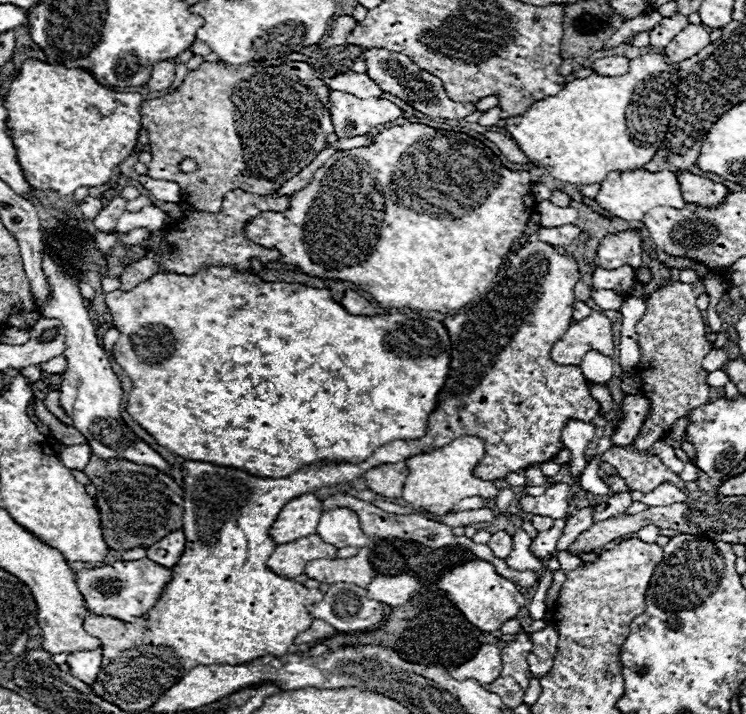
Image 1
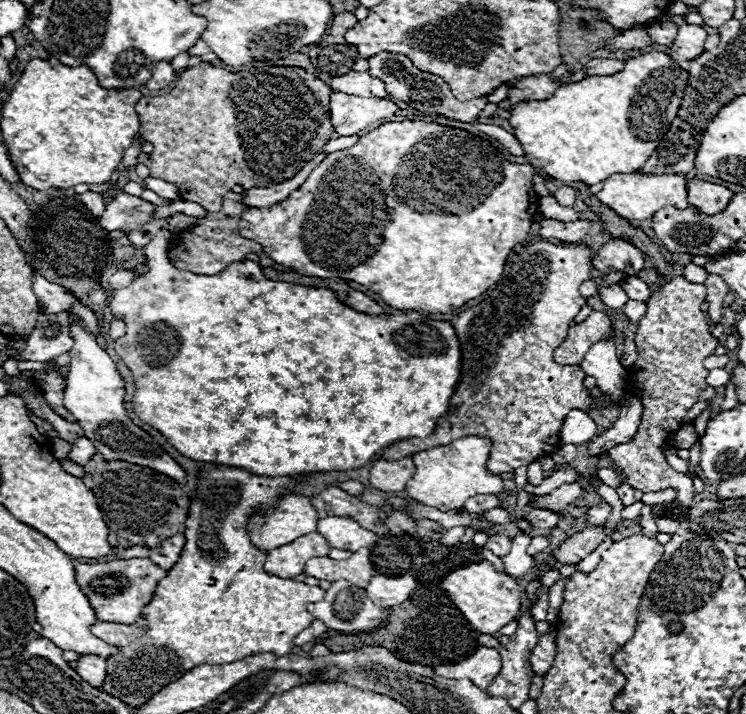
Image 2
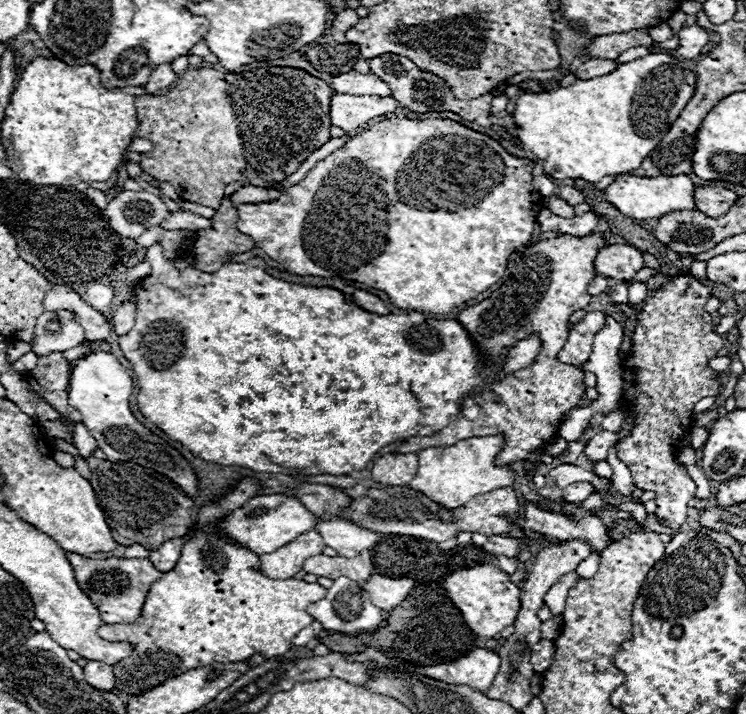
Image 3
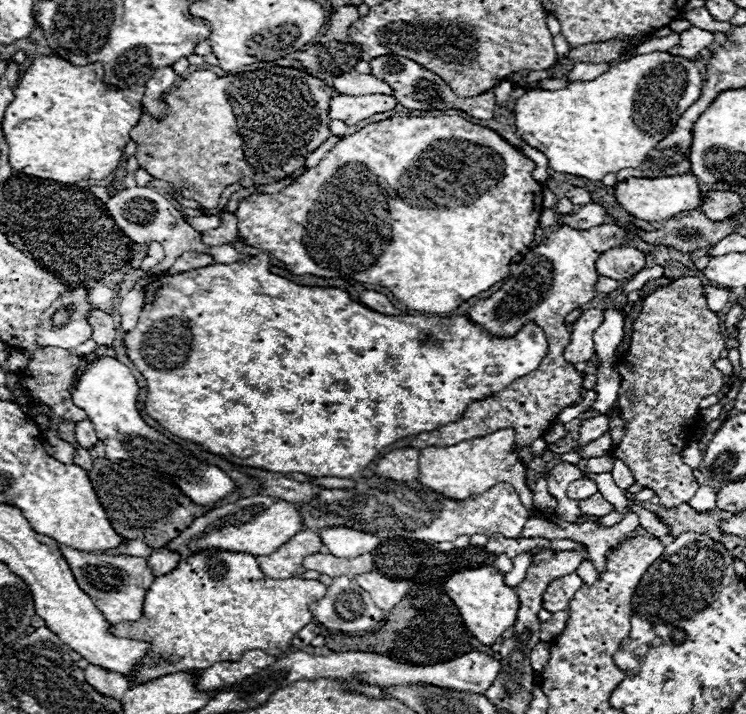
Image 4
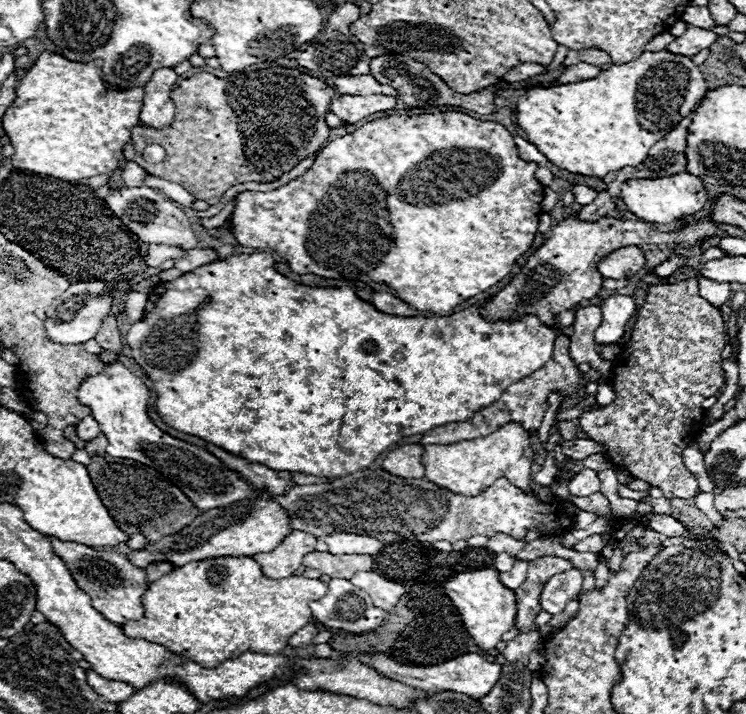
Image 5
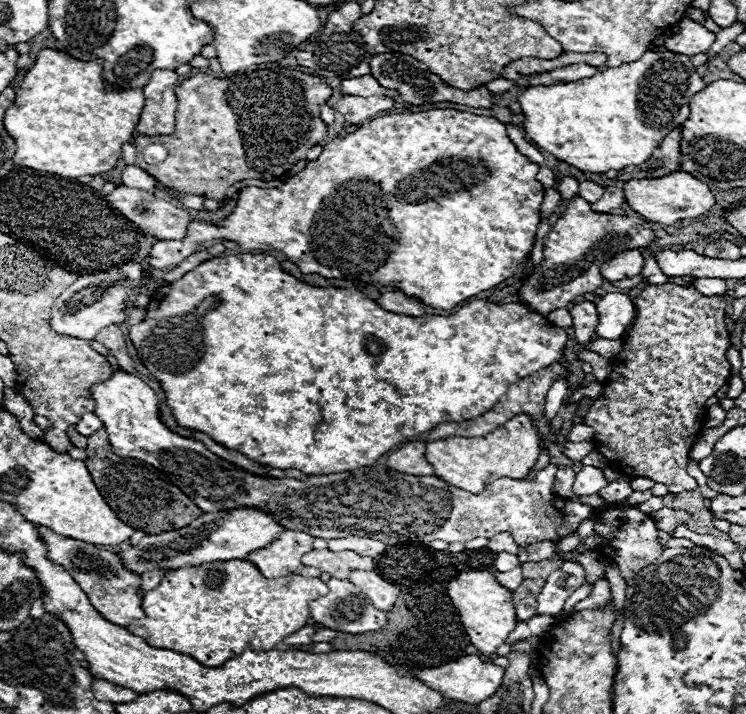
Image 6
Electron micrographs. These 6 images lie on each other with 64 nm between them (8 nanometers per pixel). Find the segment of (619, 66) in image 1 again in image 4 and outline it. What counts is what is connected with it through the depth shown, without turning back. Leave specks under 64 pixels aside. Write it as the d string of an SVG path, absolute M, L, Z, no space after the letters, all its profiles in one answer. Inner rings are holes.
M578 62L574 64L574 68L566 74L566 78L572 80L592 80L598 74L604 74L608 70L608 64L586 64L586 62Z

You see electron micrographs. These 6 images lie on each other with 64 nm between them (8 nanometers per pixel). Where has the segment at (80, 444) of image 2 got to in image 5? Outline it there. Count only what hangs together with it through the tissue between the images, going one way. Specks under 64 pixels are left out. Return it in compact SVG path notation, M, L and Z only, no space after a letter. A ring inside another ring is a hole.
M88 416L88 418L82 418L82 420L76 424L76 432L78 432L78 436L80 436L84 442L88 442L88 440L92 440L92 438L98 436L100 426L98 426L98 422L96 422L92 416Z

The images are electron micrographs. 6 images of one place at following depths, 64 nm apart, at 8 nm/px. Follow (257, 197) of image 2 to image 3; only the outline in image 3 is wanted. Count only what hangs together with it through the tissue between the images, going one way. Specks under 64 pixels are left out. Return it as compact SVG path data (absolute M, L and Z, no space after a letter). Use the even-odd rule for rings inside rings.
M246 186L246 188L240 188L238 192L234 192L230 200L232 200L232 206L238 206L238 204L248 204L248 202L272 200L278 196L280 196L280 190L264 190L258 186Z

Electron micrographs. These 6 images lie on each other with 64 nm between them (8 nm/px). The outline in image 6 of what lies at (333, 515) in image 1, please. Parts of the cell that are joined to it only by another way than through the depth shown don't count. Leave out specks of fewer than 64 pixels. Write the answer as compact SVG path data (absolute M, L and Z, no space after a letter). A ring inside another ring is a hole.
M348 536L348 538L336 538L336 540L328 540L328 548L332 552L340 552L340 550L354 550L360 556L370 556L370 558L378 558L384 550L386 544L376 540L376 538L368 538L368 536Z

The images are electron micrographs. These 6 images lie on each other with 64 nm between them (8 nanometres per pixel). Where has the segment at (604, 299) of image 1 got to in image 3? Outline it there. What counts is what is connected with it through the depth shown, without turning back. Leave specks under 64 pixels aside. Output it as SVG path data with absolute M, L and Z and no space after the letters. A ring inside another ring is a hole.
M622 282L612 284L610 296L614 302L628 302L628 284L622 284Z

